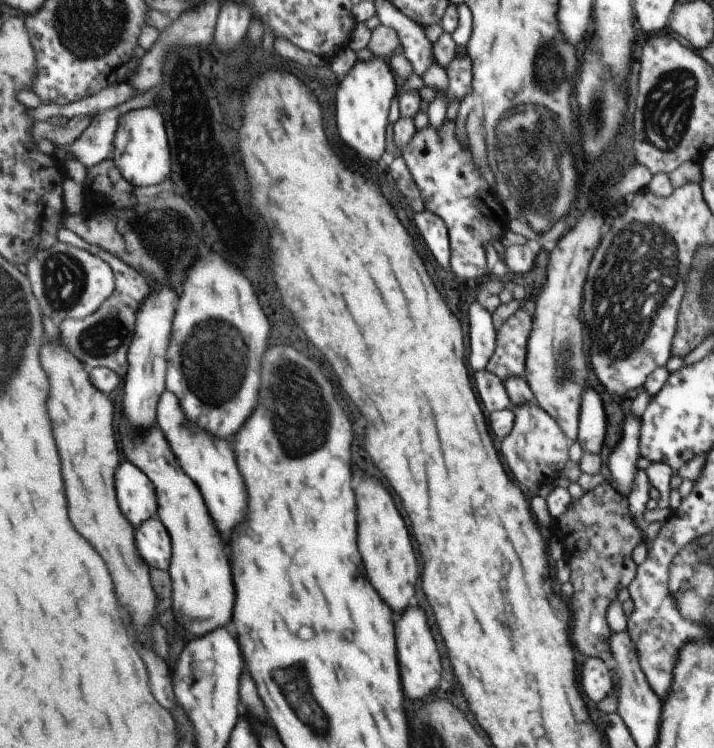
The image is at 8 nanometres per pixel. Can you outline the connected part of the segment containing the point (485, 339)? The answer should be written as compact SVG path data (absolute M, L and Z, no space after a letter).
M477 302L469 306L469 328L467 328L467 338L471 344L471 364L473 370L483 370L485 364L489 362L493 350L495 350L495 326L491 314Z

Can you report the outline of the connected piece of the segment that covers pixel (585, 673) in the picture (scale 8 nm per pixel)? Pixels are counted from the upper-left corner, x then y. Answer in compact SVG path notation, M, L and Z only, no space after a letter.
M585 658L585 664L579 674L579 684L587 698L593 702L603 700L607 694L615 690L613 672L605 666L601 658Z

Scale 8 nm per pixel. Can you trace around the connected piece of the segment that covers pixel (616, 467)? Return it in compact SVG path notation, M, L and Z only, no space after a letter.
M621 402L625 412L623 412L623 432L621 440L609 454L607 466L611 472L609 484L617 490L621 496L629 496L635 484L635 460L641 456L639 454L639 432L641 432L641 420L635 420L631 416L629 402Z

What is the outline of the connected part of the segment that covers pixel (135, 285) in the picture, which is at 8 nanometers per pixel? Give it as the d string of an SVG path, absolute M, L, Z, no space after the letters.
M63 228L59 232L59 240L77 248L83 248L99 258L103 258L107 264L111 264L111 268L115 270L115 278L117 278L117 290L115 294L95 312L95 316L89 316L85 320L65 320L59 330L61 330L61 340L63 344L75 354L79 356L79 360L87 366L89 372L93 372L93 368L111 368L115 370L121 380L127 378L129 374L129 346L135 340L137 334L137 320L139 320L139 312L143 310L143 304L147 302L147 298L153 292L153 284L151 280L137 268L129 266L125 260L121 260L119 256L111 254L109 250L101 248L101 246L93 246L89 244L81 234Z

